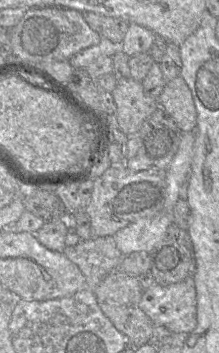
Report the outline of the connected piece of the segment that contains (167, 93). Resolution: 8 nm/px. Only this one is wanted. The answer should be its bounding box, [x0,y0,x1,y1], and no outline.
[157,76,197,132]

